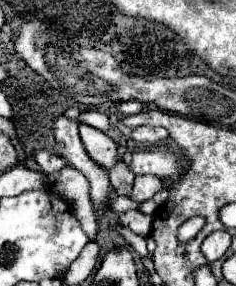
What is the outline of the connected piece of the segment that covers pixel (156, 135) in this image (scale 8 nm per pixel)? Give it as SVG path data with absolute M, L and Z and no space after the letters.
M138 126L132 130L132 138L140 144L156 144L164 138L168 138L168 132L164 128L150 128L150 126Z

